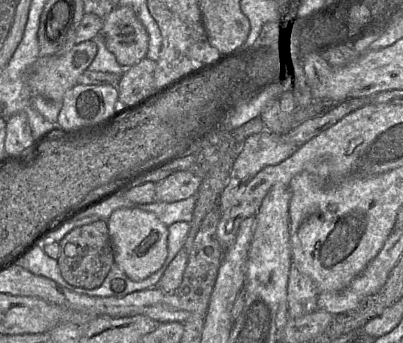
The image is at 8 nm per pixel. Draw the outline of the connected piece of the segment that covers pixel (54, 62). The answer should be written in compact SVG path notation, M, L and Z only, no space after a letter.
M92 41L75 45L61 55L39 57L23 75L33 94L63 102L68 90L77 85L80 75L88 69L97 54Z

